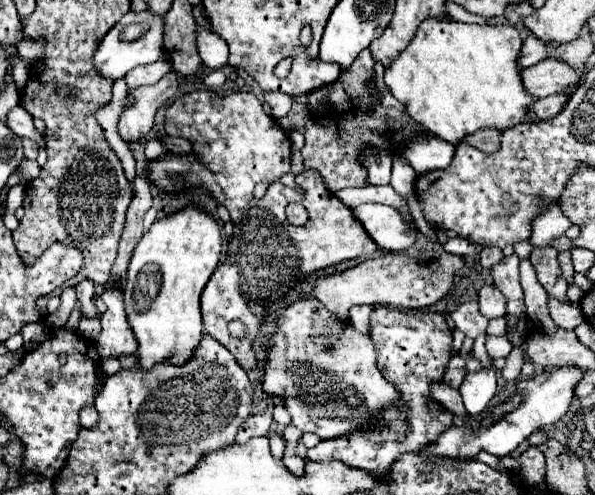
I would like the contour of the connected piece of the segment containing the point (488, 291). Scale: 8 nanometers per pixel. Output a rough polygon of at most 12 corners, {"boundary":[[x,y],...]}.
{"boundary":[[482,285],[480,311],[488,319],[506,315],[506,299]]}

